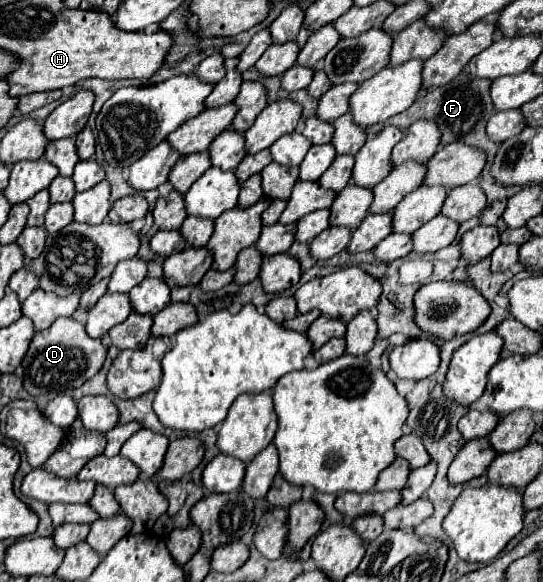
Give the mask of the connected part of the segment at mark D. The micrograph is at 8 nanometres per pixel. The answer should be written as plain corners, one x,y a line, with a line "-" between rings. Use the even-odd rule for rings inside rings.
59,317
53,325
41,333
35,333
25,357
23,357
23,387
31,397
39,395
63,395
89,381
103,365
107,347
101,339
91,339
85,333
85,325
71,317

